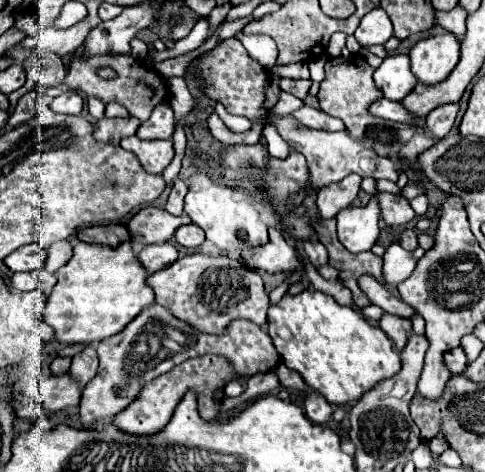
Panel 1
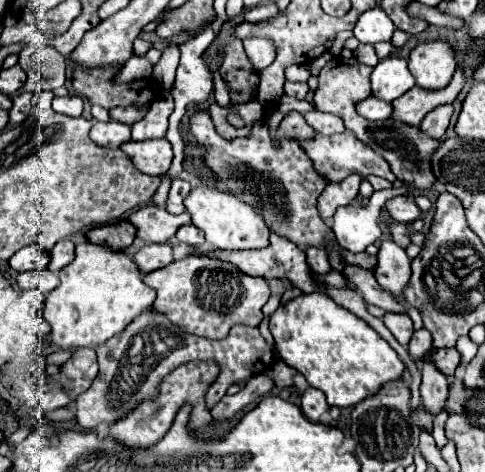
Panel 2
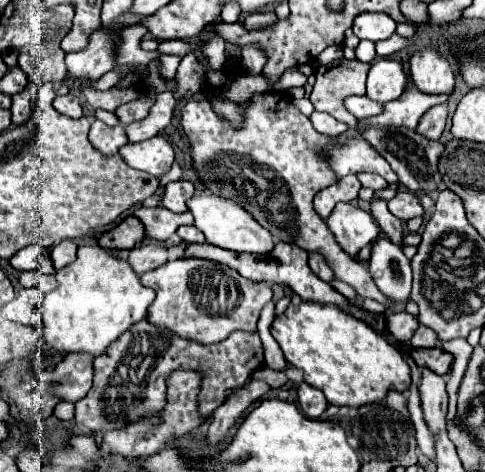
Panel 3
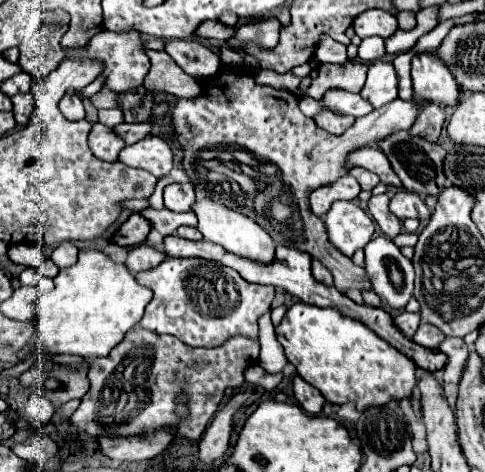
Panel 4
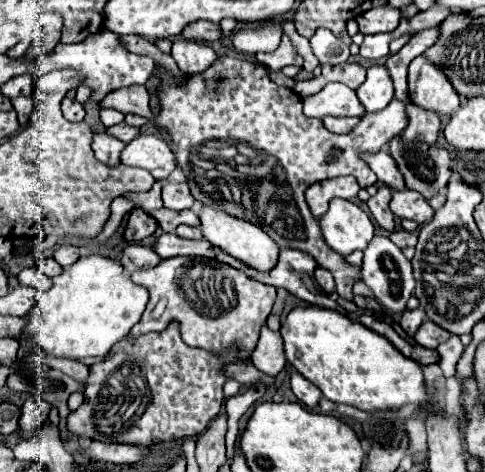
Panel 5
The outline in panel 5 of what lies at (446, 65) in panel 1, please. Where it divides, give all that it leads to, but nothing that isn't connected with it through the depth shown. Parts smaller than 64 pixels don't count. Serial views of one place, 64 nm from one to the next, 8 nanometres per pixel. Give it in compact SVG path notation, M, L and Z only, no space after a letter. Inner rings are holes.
M416 56L410 62L408 72L408 90L410 100L422 108L434 108L442 116L450 116L458 110L460 100L448 76L440 70L440 66L426 60L426 56Z

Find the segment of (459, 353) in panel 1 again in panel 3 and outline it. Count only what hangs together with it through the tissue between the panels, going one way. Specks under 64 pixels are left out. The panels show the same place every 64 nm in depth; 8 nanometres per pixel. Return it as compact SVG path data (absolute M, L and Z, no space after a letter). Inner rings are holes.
M408 348L410 356L416 360L416 364L420 368L430 368L434 370L436 374L448 374L450 372L450 366L452 366L452 354L448 354L446 350L442 348L426 348L426 350L412 350Z

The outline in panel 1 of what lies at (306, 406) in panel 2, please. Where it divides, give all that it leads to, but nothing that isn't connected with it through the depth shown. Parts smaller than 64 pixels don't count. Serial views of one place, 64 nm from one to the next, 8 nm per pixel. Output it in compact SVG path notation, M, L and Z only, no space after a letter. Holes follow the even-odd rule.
M314 392L308 394L308 398L304 402L304 410L306 410L306 416L316 424L326 424L334 412L332 406L322 396L316 396Z

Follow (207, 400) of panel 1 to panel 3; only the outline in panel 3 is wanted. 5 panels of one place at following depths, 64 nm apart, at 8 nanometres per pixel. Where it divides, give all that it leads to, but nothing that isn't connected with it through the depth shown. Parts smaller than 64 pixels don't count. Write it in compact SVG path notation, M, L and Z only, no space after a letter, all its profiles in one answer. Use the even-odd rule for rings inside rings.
M176 370L168 376L168 392L166 392L166 406L160 414L156 416L148 416L148 418L140 418L124 428L118 430L108 430L104 436L106 446L112 452L124 454L124 456L150 456L154 452L158 452L168 440L172 438L180 438L184 434L188 434L190 430L198 428L200 424L204 424L206 420L200 416L198 412L198 392L200 392L200 384L202 384L202 374L200 370Z

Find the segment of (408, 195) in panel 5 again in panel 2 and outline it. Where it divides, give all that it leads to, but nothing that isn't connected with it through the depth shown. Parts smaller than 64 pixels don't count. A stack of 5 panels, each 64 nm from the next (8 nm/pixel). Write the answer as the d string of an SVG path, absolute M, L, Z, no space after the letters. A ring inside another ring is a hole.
M394 196L386 202L384 208L390 214L390 218L400 224L410 224L416 218L420 218L420 214L422 214L420 208L416 208L414 198L410 198L410 196Z

